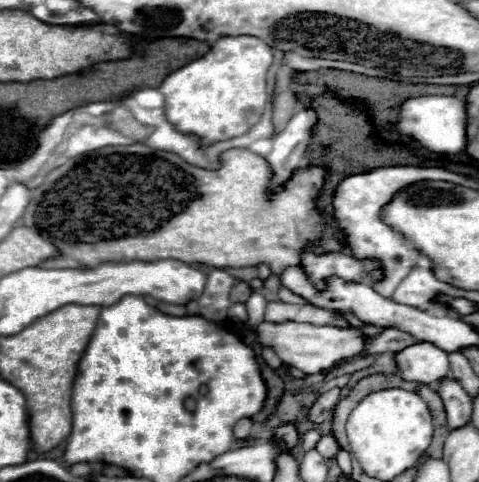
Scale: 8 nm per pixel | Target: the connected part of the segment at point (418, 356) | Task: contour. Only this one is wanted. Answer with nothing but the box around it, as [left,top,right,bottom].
[395,342,451,384]

